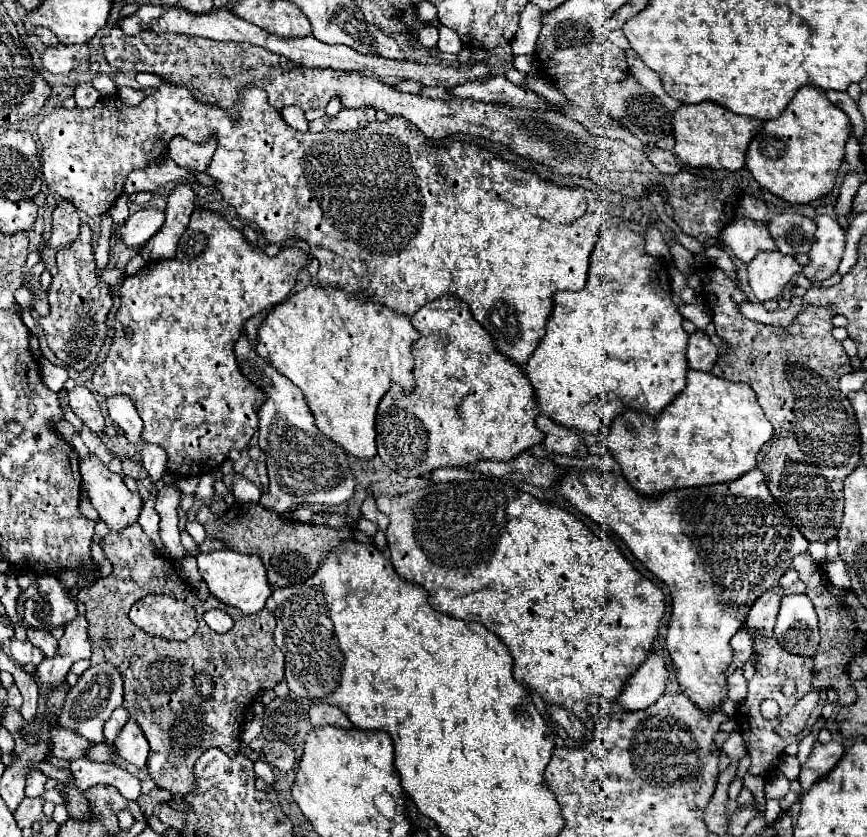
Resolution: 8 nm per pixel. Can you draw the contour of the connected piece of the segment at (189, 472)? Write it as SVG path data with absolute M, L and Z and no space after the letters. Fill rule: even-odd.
M195 210L191 214L191 220L189 220L189 226L187 230L183 232L181 240L179 240L179 246L177 246L177 254L175 258L171 260L161 260L157 262L149 272L137 272L135 276L129 276L125 278L121 290L119 290L119 310L115 314L115 340L113 340L113 346L111 346L111 352L107 356L107 360L103 364L97 366L95 374L93 374L93 386L95 390L109 398L109 396L115 396L115 394L125 394L133 400L139 416L143 418L145 422L145 432L143 432L143 440L145 442L151 442L151 444L159 444L167 450L167 456L169 456L169 462L167 462L167 468L169 472L177 474L177 476L199 476L199 474L209 474L213 470L217 470L229 456L229 450L243 450L253 432L257 430L257 412L261 408L261 404L265 402L265 394L259 392L257 386L253 386L247 378L243 378L243 374L239 372L239 366L237 366L237 360L233 356L233 346L237 342L237 338L241 336L243 332L243 324L253 316L253 314L259 314L267 308L273 308L277 302L281 304L289 292L293 290L295 282L297 282L297 274L299 270L307 268L309 264L309 258L303 250L299 248L283 248L277 256L267 256L265 252L261 252L259 248L253 248L247 244L245 236L235 230L225 218L221 218L219 214L215 212L207 212L207 210ZM131 330L133 336L127 338L125 332Z

